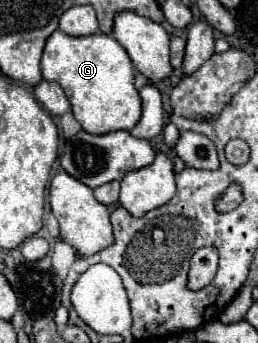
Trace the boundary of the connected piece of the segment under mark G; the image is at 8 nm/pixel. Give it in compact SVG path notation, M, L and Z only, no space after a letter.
M55 30L45 42L41 74L45 80L61 84L71 100L73 116L89 134L131 130L141 118L141 98L133 84L133 62L125 48L107 34L69 36Z

